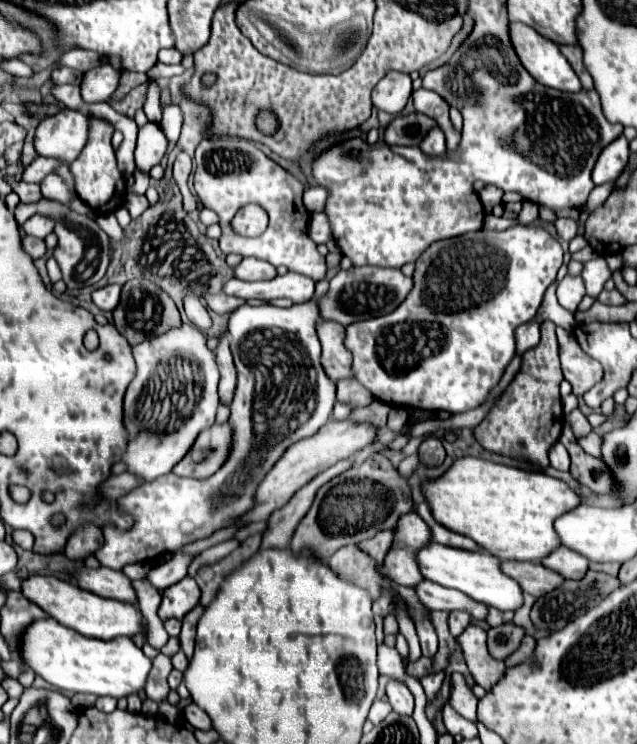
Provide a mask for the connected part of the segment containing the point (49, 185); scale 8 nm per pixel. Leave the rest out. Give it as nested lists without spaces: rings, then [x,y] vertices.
[[[54,170],[40,182],[40,188],[42,188],[42,196],[60,200],[64,204],[70,204],[70,200],[76,198],[76,194],[70,192],[70,186],[66,184],[66,180],[62,176],[58,176]]]

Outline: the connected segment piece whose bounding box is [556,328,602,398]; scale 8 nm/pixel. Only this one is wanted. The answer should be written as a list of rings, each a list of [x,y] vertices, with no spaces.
[[[556,328],[560,342],[560,362],[564,378],[572,384],[572,392],[580,398],[588,388],[592,388],[602,378],[602,366],[582,352],[574,334]]]

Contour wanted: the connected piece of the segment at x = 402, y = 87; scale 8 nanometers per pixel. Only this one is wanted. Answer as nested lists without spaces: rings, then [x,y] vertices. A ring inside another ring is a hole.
[[[388,72],[372,92],[372,102],[378,110],[398,114],[412,94],[412,82],[408,74]]]

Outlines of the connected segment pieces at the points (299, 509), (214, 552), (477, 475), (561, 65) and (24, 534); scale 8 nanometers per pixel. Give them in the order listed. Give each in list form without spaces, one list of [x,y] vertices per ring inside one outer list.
[[[340,460],[338,464],[326,468],[324,472],[320,472],[314,480],[310,480],[310,484],[302,486],[286,506],[282,506],[278,512],[274,512],[270,516],[270,528],[262,538],[262,548],[268,546],[276,546],[276,548],[284,548],[288,546],[298,522],[304,518],[304,514],[308,512],[314,494],[320,486],[324,486],[328,480],[332,480],[334,476],[342,474],[344,470],[348,470],[352,466],[352,460]]]
[[[230,539],[224,542],[221,542],[217,545],[210,547],[197,556],[188,567],[188,576],[195,577],[198,570],[205,565],[214,564],[220,561],[222,558],[225,558],[234,551],[240,542],[234,539]]]
[[[460,458],[450,470],[424,486],[434,518],[452,532],[470,536],[500,560],[540,562],[560,548],[554,520],[574,510],[582,498],[562,480],[482,458]]]
[[[512,22],[510,24],[510,38],[512,38],[514,50],[520,58],[520,62],[534,76],[534,80],[538,80],[540,84],[546,84],[548,88],[556,88],[556,90],[564,90],[564,92],[580,92],[582,90],[582,84],[580,84],[576,72],[570,68],[570,64],[566,64],[566,58],[562,56],[558,44],[544,38],[534,28],[530,28],[522,22]]]
[[[14,530],[14,542],[22,546],[24,550],[32,550],[34,546],[34,536],[28,530]]]

